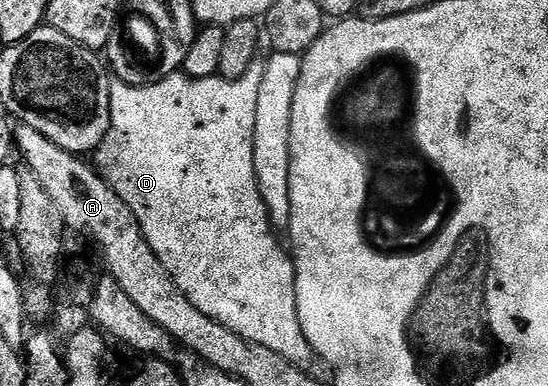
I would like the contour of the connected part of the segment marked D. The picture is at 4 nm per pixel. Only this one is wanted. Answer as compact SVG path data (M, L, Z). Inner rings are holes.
M256 58L245 74L236 80L224 80L216 74L209 78L193 78L186 74L166 76L155 84L133 86L118 78L111 81L111 125L101 142L101 146L93 153L93 164L100 176L107 181L120 198L133 210L153 254L157 254L159 261L165 266L170 276L175 277L175 285L184 292L209 318L221 322L233 334L245 338L254 344L265 346L277 354L288 358L298 358L300 361L312 359L311 343L305 338L301 330L301 322L297 314L297 298L295 297L295 261L289 255L288 249L279 245L276 229L267 214L267 207L261 198L261 190L257 186L257 174L253 166L253 126L257 118L257 94L261 94L261 82L265 78L266 59Z

